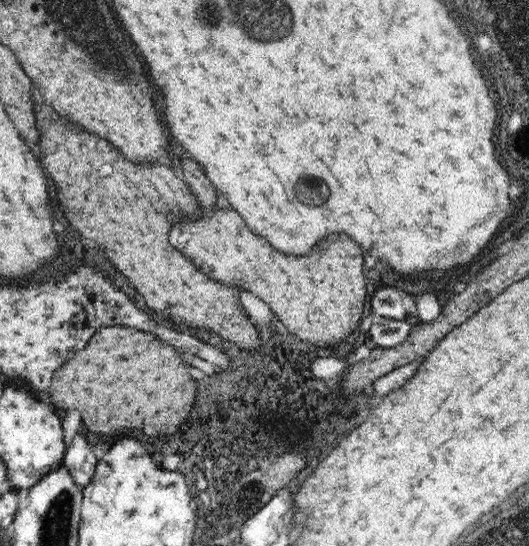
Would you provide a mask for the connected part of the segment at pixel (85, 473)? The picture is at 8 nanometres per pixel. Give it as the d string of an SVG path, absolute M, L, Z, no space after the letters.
M78 433L66 448L62 462L68 468L74 482L83 488L88 485L99 461L90 449L90 443L84 439L84 435Z

